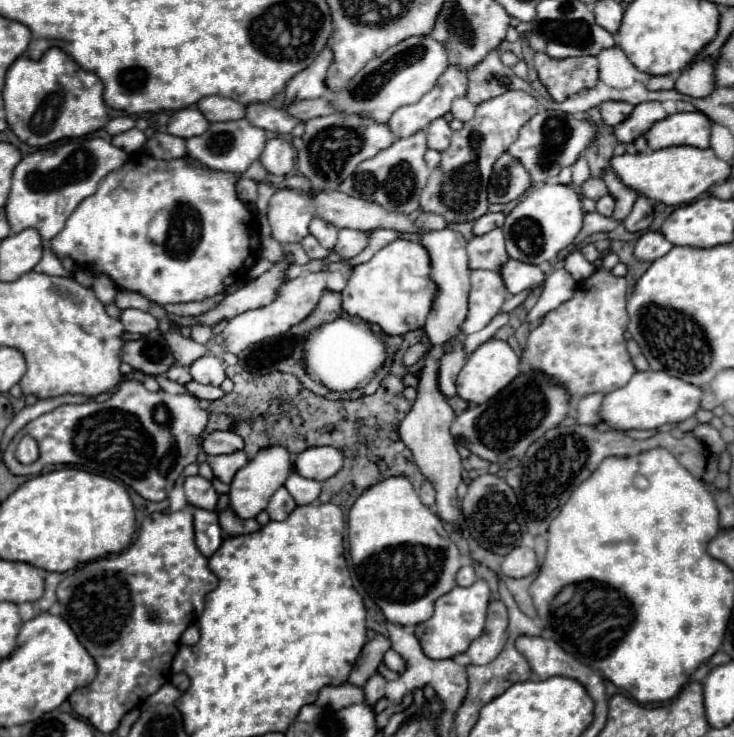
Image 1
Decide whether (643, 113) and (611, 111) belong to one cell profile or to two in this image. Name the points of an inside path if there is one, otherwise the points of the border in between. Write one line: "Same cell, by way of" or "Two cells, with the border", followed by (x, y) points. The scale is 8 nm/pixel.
Two cells, with the border (613, 127), (617, 126), (620, 122), (623, 122), (634, 111), (634, 106)

